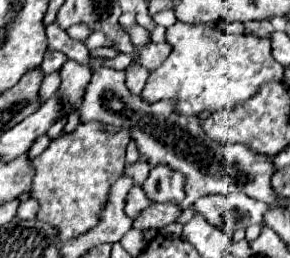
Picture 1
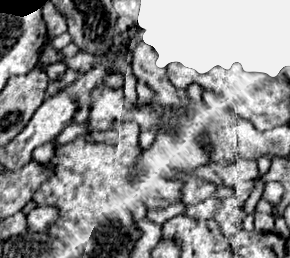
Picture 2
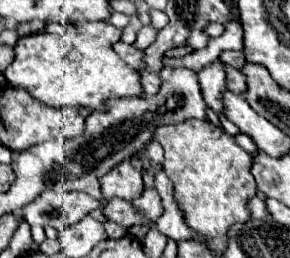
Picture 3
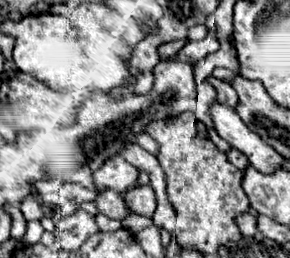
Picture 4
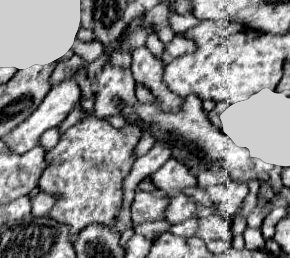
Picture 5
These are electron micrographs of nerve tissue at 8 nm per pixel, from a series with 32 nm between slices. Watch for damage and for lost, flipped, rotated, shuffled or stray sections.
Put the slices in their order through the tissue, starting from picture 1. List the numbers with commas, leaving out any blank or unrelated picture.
1, 3, 4, 5, 2

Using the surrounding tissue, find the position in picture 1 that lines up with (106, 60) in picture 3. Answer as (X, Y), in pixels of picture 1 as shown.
(183, 60)

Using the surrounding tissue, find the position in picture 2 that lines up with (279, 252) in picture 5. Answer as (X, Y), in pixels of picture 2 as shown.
(289, 235)

